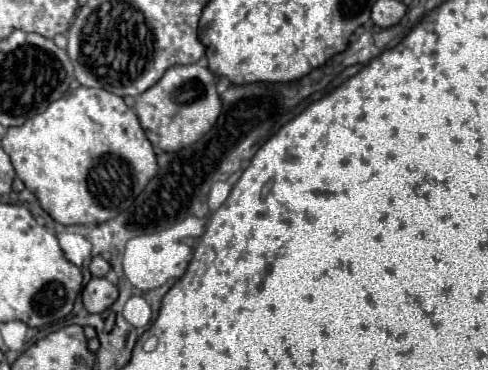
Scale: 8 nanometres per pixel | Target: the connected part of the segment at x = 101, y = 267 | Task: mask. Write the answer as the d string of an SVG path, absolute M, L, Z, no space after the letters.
M97 255L97 257L93 257L93 261L89 265L89 271L91 271L93 277L105 277L111 271L111 265L101 255Z

